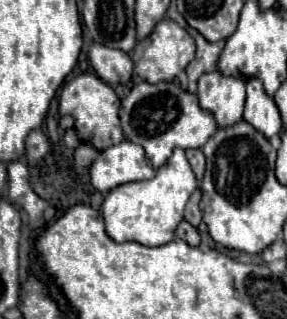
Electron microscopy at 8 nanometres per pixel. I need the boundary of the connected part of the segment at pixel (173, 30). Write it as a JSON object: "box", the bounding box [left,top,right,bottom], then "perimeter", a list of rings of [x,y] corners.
{"box":[133,19,195,83],"perimeter":[[[161,19],[155,29],[151,31],[151,35],[143,41],[137,43],[135,53],[133,53],[133,65],[135,65],[135,73],[145,79],[147,83],[159,83],[159,81],[173,81],[193,59],[195,55],[195,43],[193,37],[175,21],[171,19]]]}

